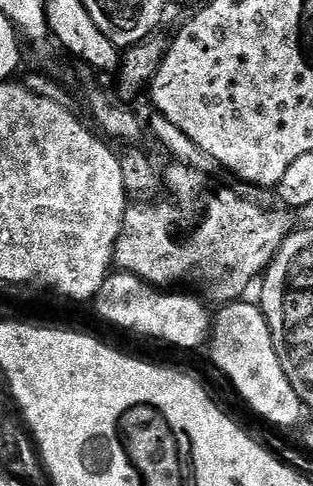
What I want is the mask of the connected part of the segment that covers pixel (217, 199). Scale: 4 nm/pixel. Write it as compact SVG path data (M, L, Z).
M170 164L166 172L164 170L164 186L168 192L170 189L170 194L174 197L174 202L157 200L150 205L131 205L129 209L127 209L124 220L122 221L120 234L114 245L114 258L112 261L113 265L117 267L121 273L135 274L141 282L148 282L155 288L189 288L191 291L199 290L199 292L194 292L201 295L203 299L211 298L212 301L218 302L217 304L237 302L240 299L241 293L244 292L244 288L247 287L248 280L252 280L253 277L265 275L266 269L270 267L270 263L273 262L274 257L277 256L279 248L284 244L284 240L292 233L296 226L296 223L294 223L295 215L291 213L289 209L266 209L264 207L257 207L256 204L249 203L248 200L242 199L236 195L234 191L223 186L221 181L215 180L204 172L196 171L195 168L183 164Z

